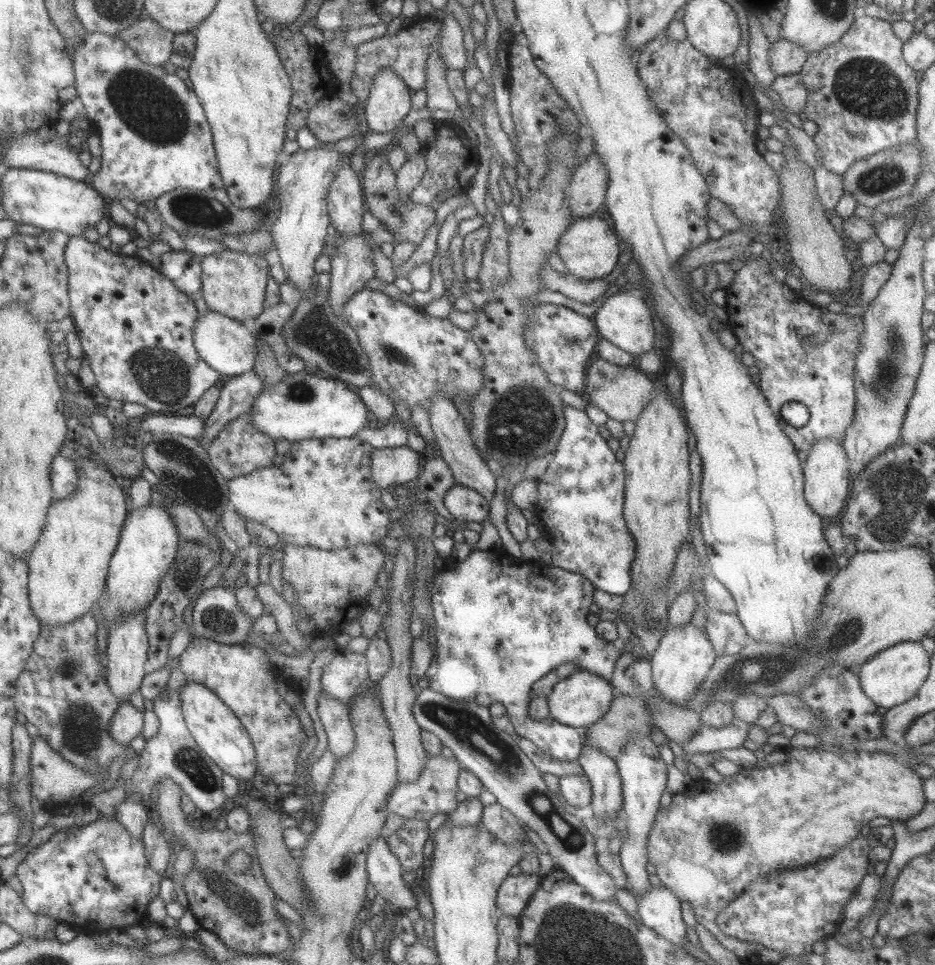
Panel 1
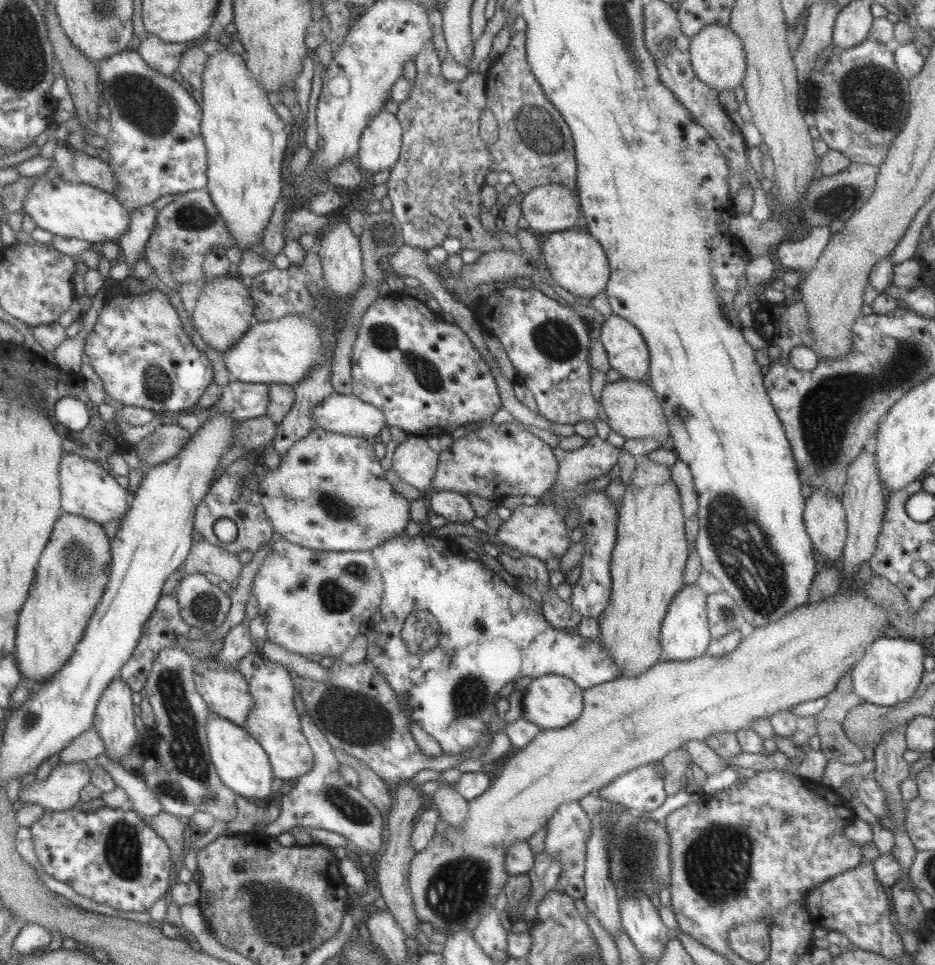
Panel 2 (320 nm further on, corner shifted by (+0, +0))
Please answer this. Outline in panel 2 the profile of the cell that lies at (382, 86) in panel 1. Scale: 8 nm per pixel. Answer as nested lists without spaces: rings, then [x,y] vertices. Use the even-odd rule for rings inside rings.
[[[381,108],[360,134],[357,164],[361,170],[375,174],[397,162],[401,148],[402,130],[394,114]]]

